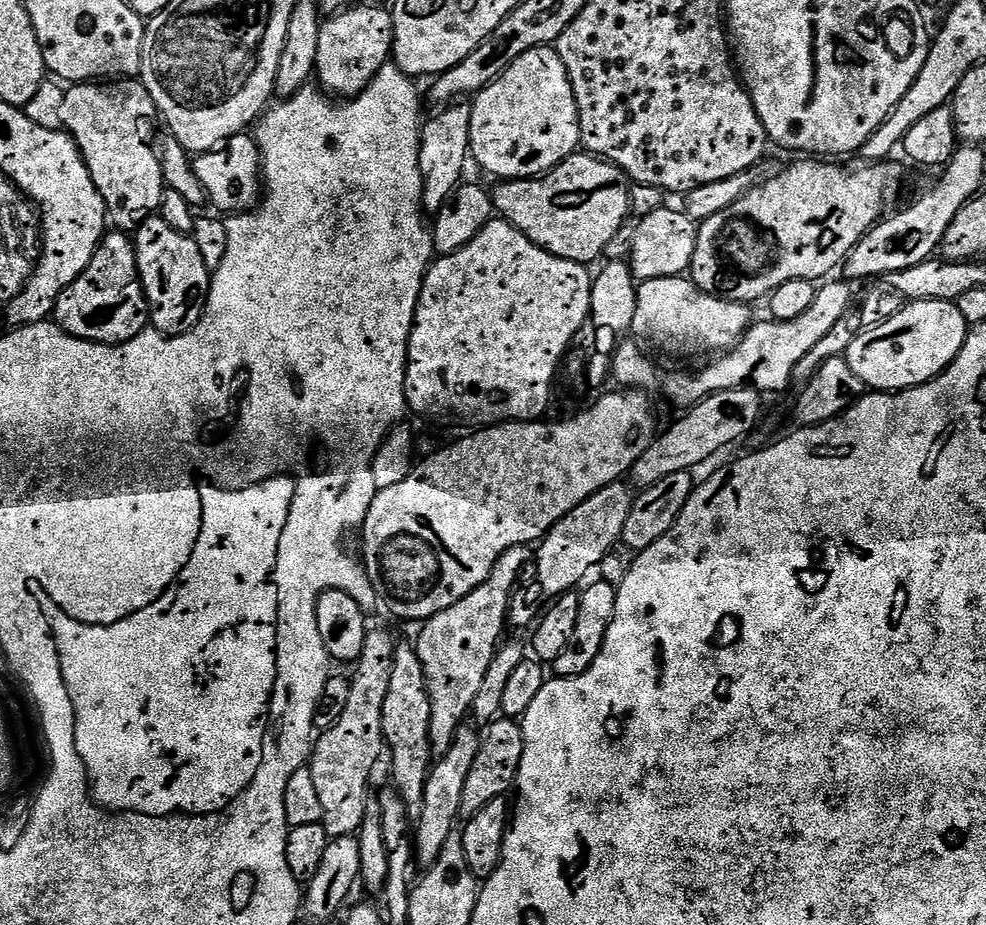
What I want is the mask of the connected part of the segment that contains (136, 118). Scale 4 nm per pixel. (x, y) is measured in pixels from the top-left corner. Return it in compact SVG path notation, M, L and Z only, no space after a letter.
M120 78L115 82L76 82L64 93L61 115L65 129L83 154L91 180L102 194L109 223L117 231L135 233L150 215L159 211L166 191L160 157L155 146L158 113L150 90L146 90L146 86L136 78Z

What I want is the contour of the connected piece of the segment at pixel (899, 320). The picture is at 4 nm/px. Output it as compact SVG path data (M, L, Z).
M914 300L884 324L861 331L850 342L846 359L850 370L862 378L865 389L901 392L917 388L941 376L954 362L968 337L970 326L956 303L950 300Z

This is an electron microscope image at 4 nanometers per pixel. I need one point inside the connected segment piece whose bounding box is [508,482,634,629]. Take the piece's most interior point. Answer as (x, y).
(572, 549)

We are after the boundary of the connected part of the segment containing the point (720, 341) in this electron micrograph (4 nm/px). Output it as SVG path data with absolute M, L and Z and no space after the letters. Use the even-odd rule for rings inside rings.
M684 276L650 278L639 281L631 331L636 332L637 341L645 345L653 344L676 356L683 352L725 354L732 351L748 331L754 320L752 311L749 305L736 304L733 300L724 300L721 296L712 296L702 291Z

